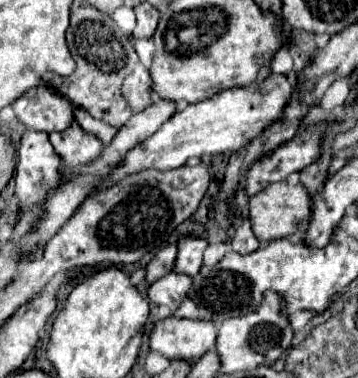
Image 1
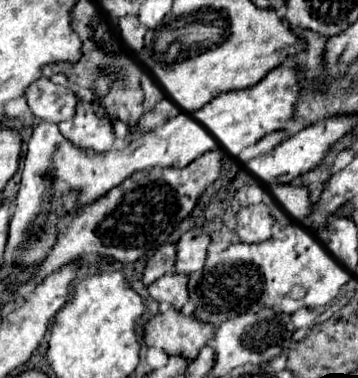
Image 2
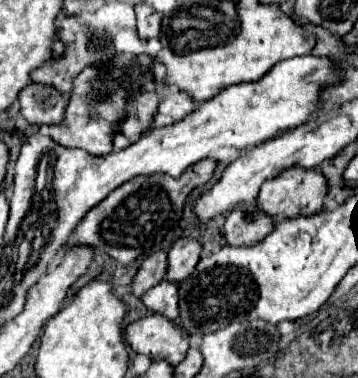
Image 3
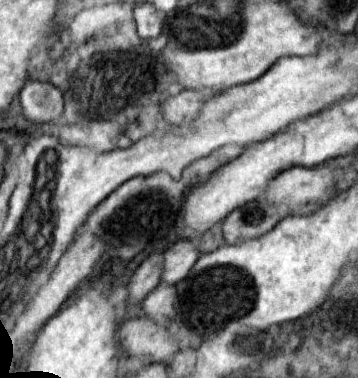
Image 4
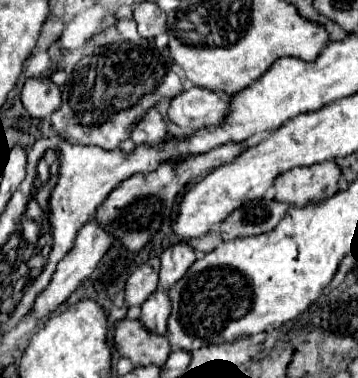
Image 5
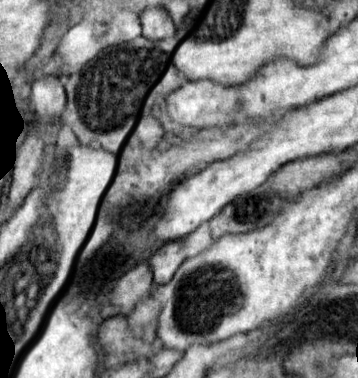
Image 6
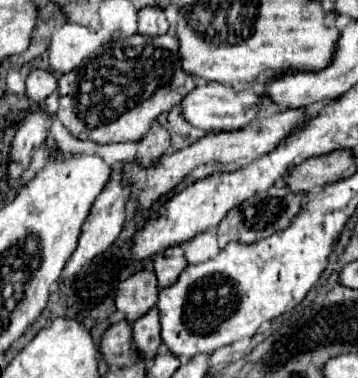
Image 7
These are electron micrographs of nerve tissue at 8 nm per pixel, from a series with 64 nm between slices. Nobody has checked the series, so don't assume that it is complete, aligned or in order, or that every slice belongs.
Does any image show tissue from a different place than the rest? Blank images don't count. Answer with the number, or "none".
none

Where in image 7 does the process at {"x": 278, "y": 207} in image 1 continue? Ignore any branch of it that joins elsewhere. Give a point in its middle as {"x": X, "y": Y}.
{"x": 314, "y": 173}

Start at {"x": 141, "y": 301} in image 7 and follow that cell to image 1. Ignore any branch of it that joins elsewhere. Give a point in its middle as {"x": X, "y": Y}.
{"x": 162, "y": 263}

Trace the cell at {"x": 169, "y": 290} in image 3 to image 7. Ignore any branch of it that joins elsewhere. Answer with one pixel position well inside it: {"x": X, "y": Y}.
{"x": 147, "y": 329}

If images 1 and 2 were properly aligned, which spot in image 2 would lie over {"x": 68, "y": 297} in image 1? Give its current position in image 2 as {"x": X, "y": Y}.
{"x": 72, "y": 293}

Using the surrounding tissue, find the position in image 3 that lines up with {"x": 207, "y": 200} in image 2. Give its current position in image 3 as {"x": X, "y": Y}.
{"x": 200, "y": 206}

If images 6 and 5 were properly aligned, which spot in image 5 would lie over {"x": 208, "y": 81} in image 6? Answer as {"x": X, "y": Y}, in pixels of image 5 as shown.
{"x": 216, "y": 86}

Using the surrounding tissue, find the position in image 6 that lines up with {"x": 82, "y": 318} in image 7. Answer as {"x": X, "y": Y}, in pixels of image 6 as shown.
{"x": 71, "y": 312}

